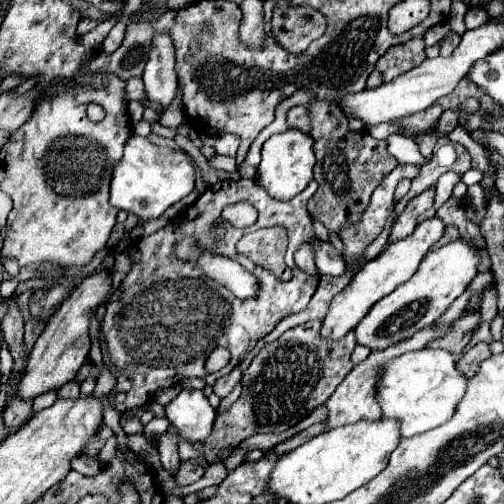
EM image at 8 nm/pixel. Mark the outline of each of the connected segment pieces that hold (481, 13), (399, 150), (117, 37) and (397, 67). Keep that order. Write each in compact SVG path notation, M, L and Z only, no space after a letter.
M471 7L465 15L465 23L467 23L467 29L477 29L481 27L485 21L487 21L487 11L481 9L481 7Z
M391 135L391 137L387 137L387 149L393 157L397 157L399 163L425 165L425 161L429 161L427 157L421 157L421 151L417 149L417 143L411 137Z
M115 23L115 27L111 29L111 33L105 37L103 41L103 51L105 53L113 53L117 49L117 45L121 45L123 35L125 35L125 23Z
M413 37L405 45L397 45L389 49L385 55L381 55L377 61L377 69L383 73L383 81L391 81L401 73L407 73L409 69L417 67L421 61L425 61L423 49L425 49L423 39Z

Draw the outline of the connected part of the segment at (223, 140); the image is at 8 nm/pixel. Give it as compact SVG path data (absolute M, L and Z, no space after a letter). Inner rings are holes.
M223 135L223 137L219 137L217 143L215 143L217 155L227 155L227 157L235 157L237 147L239 147L239 139L233 137L233 135Z

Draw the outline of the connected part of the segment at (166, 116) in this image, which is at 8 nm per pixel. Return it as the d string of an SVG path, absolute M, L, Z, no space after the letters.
M177 89L177 99L173 99L173 105L169 109L163 109L161 113L161 125L177 129L183 121L183 105L181 105L181 89Z

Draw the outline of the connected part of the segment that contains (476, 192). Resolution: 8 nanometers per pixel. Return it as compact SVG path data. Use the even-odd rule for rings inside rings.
M481 183L471 185L467 189L467 197L463 201L463 207L465 207L465 215L467 215L467 219L471 223L481 225L481 221L483 221L483 217L487 213L487 201L489 201L487 189Z

